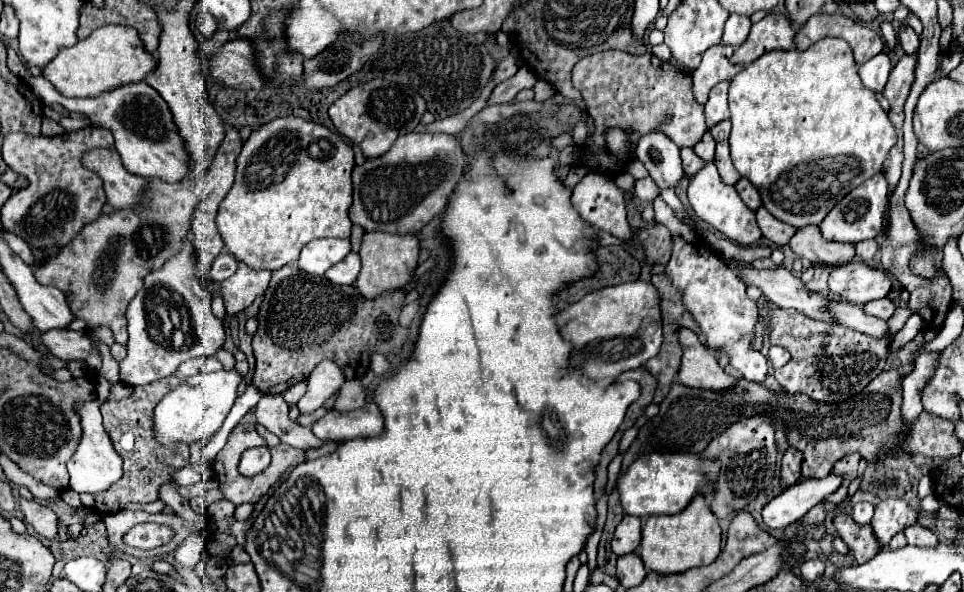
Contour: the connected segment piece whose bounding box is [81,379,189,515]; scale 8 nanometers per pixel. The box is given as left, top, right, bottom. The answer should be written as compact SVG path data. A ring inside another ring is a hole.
M155 381L143 387L135 387L133 395L121 401L107 401L103 405L103 425L105 431L109 433L113 447L119 451L123 457L123 477L119 479L105 493L97 495L81 495L81 505L99 513L117 513L121 511L127 503L151 503L157 501L159 487L163 483L171 481L171 475L177 471L177 467L185 467L189 463L189 447L187 445L161 445L155 441L153 433L153 409L157 403L165 397L165 393L171 391L171 385L165 381Z

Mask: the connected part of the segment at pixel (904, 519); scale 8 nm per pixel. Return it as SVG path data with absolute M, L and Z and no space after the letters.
M885 499L875 507L871 527L879 545L885 547L893 535L897 535L915 521L917 513L903 499Z

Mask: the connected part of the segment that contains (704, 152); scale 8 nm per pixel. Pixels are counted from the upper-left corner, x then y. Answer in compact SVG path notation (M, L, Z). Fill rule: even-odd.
M707 131L693 149L695 149L695 153L697 153L703 161L713 161L713 157L715 157L715 141L713 141L711 133Z

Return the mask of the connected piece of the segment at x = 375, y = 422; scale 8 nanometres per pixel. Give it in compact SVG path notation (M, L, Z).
M371 401L363 409L355 411L327 411L323 419L319 419L311 431L319 439L331 441L349 441L357 437L375 437L381 435L385 429L381 409Z

